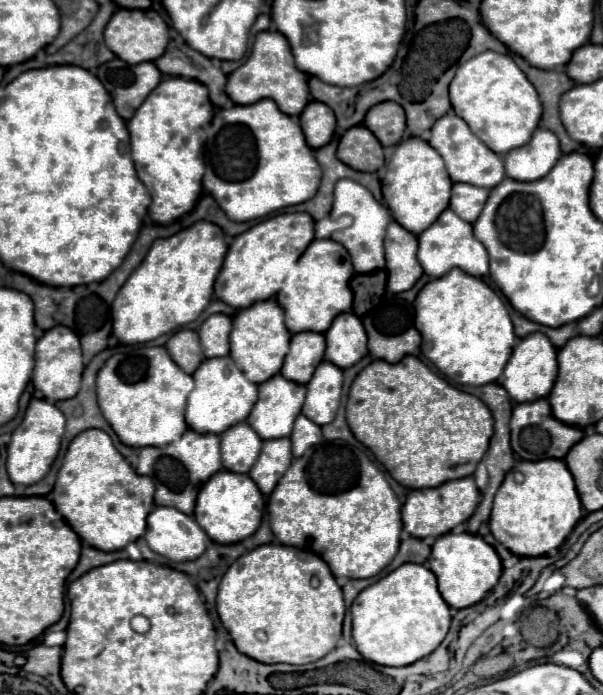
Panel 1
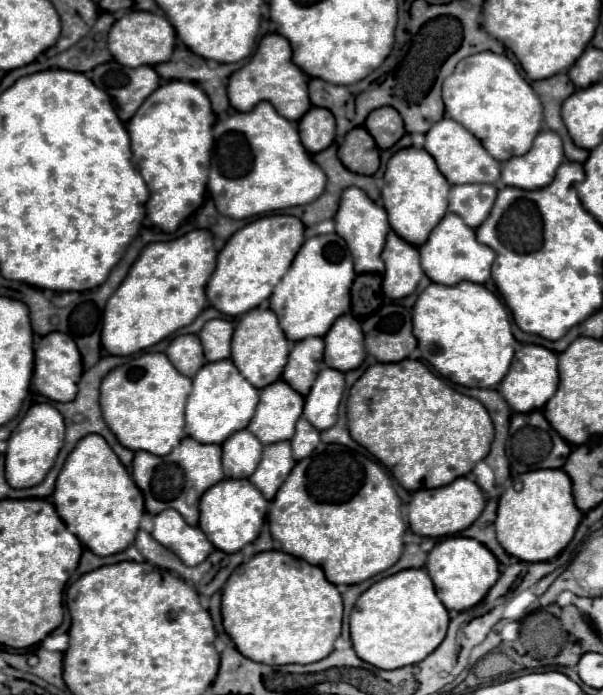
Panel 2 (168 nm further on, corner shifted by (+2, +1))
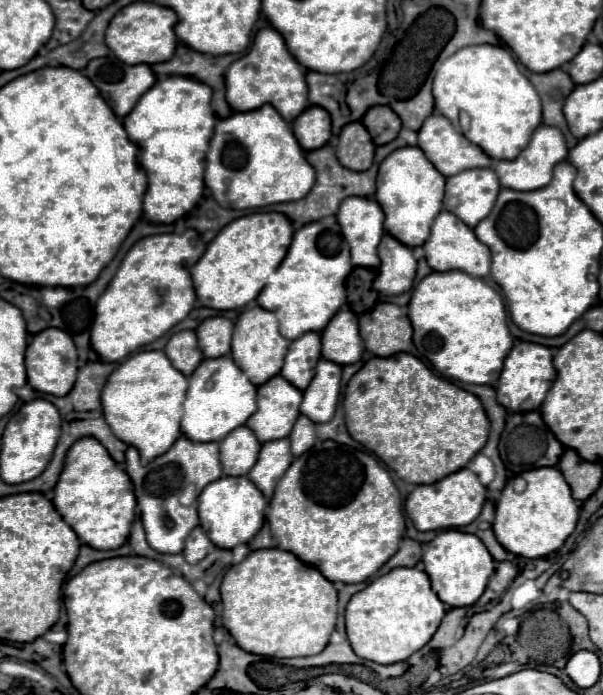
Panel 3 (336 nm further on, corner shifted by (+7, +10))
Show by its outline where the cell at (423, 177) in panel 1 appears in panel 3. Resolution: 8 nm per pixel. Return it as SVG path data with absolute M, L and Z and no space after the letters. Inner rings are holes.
M403 146L391 152L379 166L377 202L385 212L385 230L405 246L421 246L429 238L431 224L443 208L445 176L425 158L419 146Z

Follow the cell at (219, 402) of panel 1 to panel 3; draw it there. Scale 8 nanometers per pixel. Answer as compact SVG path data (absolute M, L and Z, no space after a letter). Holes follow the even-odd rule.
M231 356L205 358L201 366L189 376L189 390L185 398L185 414L181 420L181 432L193 442L221 442L225 434L243 426L247 418L257 410L257 388L241 374Z

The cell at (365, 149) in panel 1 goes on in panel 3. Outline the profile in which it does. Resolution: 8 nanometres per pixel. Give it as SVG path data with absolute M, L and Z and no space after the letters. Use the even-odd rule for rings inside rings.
M361 122L347 124L339 134L337 158L349 170L367 170L373 164L375 144Z

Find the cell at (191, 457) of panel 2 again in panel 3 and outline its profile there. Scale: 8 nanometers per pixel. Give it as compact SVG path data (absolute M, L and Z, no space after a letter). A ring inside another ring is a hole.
M181 436L165 454L153 458L151 462L143 464L139 450L129 446L125 470L133 480L137 506L141 512L141 520L147 532L147 542L153 550L161 554L179 554L183 550L183 542L187 534L199 524L197 506L183 506L179 502L179 492L187 484L195 484L197 488L205 488L209 482L219 480L223 476L221 462L219 462L219 444L217 442L193 442ZM165 518L173 520L173 528L165 526Z

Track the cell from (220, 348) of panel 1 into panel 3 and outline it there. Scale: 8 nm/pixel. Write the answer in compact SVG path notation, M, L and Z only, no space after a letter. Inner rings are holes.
M211 316L199 324L195 330L199 338L199 348L205 358L219 358L231 350L233 322L223 316Z

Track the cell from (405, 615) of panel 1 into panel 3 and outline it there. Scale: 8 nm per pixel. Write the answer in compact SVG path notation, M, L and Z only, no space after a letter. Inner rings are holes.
M415 566L393 568L351 596L345 608L347 638L357 656L377 664L395 664L423 648L444 616L445 604L431 590L429 576L423 570Z

